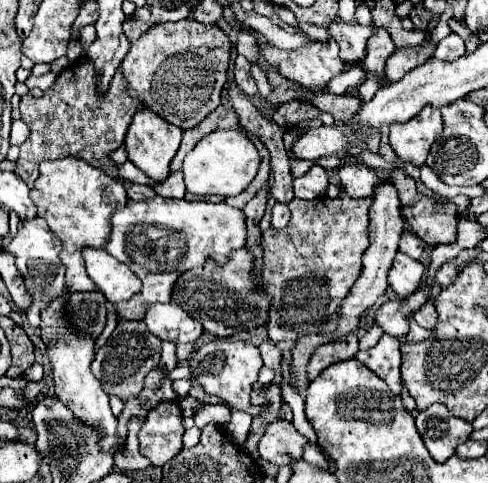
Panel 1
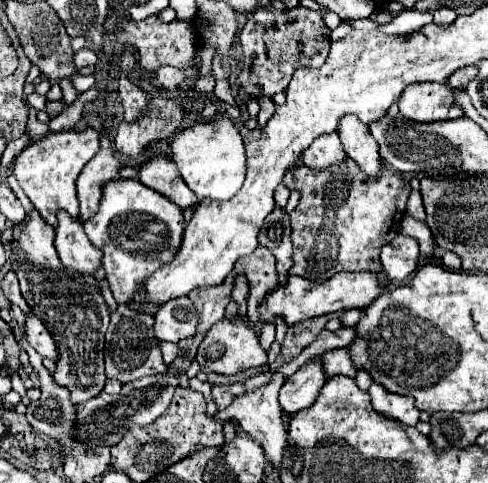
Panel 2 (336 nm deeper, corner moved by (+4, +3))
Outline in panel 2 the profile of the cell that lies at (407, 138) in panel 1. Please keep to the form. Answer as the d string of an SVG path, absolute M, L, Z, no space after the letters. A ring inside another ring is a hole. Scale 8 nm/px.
M433 82L407 86L399 98L399 114L413 122L439 122L463 116L461 108L455 104L451 88L447 84L435 86Z

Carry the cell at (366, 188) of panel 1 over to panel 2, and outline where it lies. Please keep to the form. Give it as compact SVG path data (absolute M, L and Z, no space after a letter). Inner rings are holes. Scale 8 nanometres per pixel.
M337 132L327 134L325 138L317 138L305 152L303 152L303 162L311 170L327 170L335 164L345 162L347 156L343 154L343 146L339 142Z

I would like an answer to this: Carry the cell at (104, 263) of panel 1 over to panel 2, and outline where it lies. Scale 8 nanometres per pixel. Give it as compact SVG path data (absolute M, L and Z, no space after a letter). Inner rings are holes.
M59 212L57 222L55 248L63 266L79 274L95 274L103 266L103 254L89 242L81 222L73 220L67 212Z

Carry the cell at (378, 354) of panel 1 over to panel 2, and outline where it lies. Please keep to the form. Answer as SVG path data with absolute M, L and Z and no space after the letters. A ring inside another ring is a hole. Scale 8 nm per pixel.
M373 382L369 388L369 396L373 408L385 416L397 418L407 426L415 426L419 422L419 410L415 408L415 400L411 396L399 396L385 390L381 384Z

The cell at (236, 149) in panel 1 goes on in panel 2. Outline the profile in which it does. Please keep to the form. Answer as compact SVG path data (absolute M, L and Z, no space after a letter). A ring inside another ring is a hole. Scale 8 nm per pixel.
M219 116L213 122L199 122L179 132L171 142L171 158L179 168L185 184L199 200L229 200L239 192L245 180L245 148L233 120Z

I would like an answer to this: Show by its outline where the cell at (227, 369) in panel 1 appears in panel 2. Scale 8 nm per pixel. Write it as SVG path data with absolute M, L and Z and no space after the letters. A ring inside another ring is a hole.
M237 316L233 322L223 320L223 322L211 326L211 330L207 332L205 340L201 342L201 346L197 350L197 362L207 372L235 376L243 370L265 366L267 364L267 352L259 346L259 338L255 336L255 332Z

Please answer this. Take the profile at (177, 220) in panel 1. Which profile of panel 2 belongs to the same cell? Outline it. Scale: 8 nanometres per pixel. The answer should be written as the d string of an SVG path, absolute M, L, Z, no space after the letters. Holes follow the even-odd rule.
M109 180L103 186L99 210L89 222L83 222L85 234L93 246L103 252L103 268L117 304L129 304L133 298L145 298L143 282L161 266L169 264L181 248L185 220L183 210L167 196L147 188L139 180Z

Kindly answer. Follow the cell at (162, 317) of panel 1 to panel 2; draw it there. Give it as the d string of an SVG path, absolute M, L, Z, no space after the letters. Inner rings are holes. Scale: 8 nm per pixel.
M187 296L165 302L155 314L155 336L167 342L179 342L181 338L193 336L197 326L197 310Z

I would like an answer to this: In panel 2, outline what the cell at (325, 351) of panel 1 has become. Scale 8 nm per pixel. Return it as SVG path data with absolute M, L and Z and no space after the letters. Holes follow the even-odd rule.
M243 382L239 384L229 384L229 386L213 386L213 400L217 402L219 410L227 408L235 396L239 394L245 394L247 392L247 386Z

